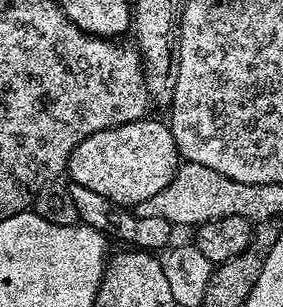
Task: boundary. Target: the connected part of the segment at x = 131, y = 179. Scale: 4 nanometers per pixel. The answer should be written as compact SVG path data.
M150 119L100 130L84 138L70 155L69 179L123 206L133 206L144 202L144 198L152 198L152 194L160 194L160 190L172 182L180 157L169 123Z

